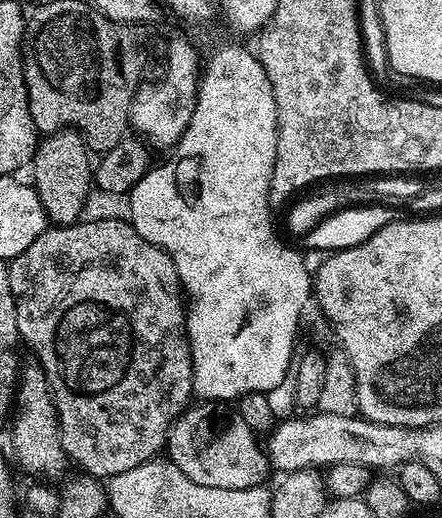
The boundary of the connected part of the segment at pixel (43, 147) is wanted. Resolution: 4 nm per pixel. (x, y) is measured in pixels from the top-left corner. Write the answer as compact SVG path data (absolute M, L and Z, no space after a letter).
M75 128L49 132L37 143L36 153L30 161L30 180L40 196L44 213L53 225L75 224L85 215L83 212L88 204L88 191L94 188L94 164L91 159L88 161L88 156L88 143Z

